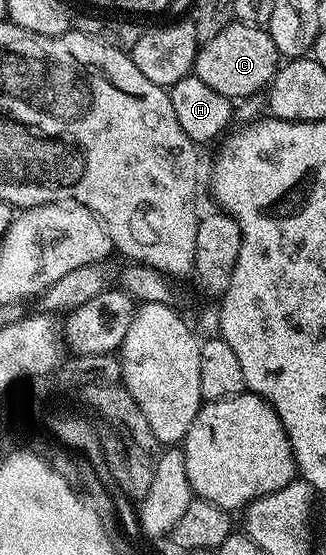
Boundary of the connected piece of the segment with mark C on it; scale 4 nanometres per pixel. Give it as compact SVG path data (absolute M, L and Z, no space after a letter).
M231 22L213 39L201 43L200 49L196 51L192 72L202 78L206 86L218 90L218 94L239 102L263 93L276 76L276 70L281 63L280 51L278 46L274 46L274 38L270 38L267 27Z

